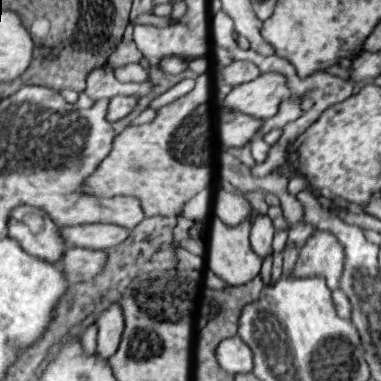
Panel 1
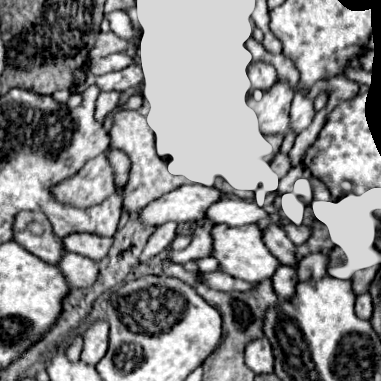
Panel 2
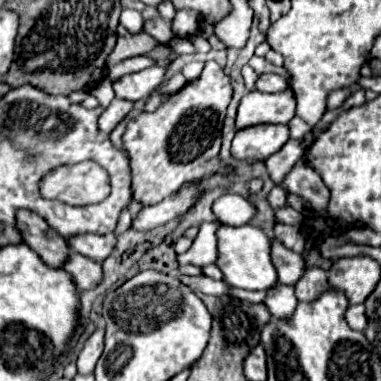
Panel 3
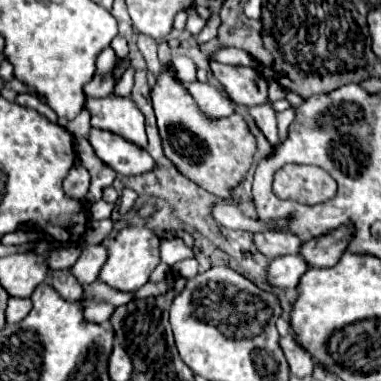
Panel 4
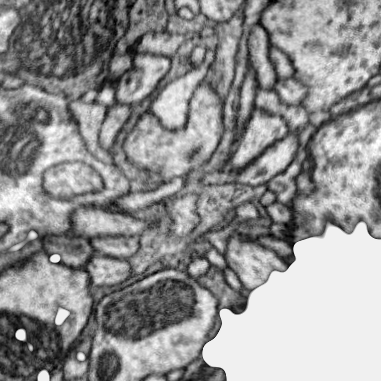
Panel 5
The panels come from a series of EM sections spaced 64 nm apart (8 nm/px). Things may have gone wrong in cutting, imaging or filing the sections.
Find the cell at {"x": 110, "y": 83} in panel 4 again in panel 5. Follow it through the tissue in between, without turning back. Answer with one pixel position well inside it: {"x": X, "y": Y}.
{"x": 294, "y": 94}

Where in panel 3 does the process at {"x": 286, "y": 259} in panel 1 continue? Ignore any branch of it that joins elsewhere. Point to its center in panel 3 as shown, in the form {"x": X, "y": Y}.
{"x": 314, "y": 285}

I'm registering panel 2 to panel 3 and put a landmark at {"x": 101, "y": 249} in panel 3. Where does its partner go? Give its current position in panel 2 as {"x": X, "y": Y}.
{"x": 103, "y": 250}

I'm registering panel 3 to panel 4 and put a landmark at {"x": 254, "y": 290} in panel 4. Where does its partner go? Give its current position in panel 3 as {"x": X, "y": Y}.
{"x": 123, "y": 292}

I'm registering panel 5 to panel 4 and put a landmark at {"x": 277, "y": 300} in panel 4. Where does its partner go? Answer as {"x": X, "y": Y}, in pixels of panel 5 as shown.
{"x": 102, "y": 297}

